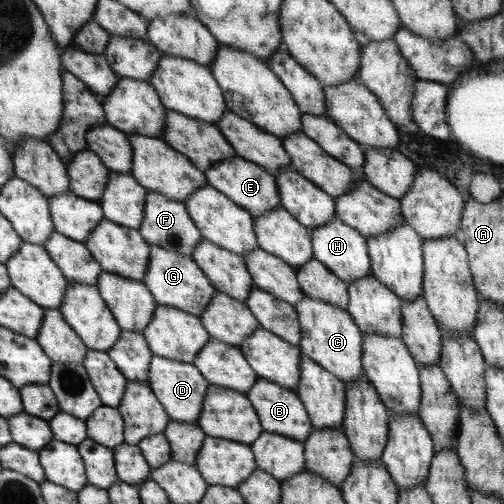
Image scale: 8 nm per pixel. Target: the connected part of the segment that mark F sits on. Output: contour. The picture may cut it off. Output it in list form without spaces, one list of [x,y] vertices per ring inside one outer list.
[[[145,192],[144,215],[138,228],[141,238],[150,246],[158,246],[191,257],[194,248],[200,243],[201,235],[188,215],[184,203],[169,200],[159,193]]]

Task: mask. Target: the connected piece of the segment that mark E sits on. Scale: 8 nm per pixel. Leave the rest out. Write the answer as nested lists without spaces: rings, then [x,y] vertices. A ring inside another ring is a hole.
[[[230,156],[227,160],[215,162],[203,172],[203,176],[209,187],[221,192],[239,208],[244,208],[252,218],[269,212],[280,204],[280,196],[275,188],[273,177],[265,172],[265,169],[253,162],[243,160],[240,156]]]

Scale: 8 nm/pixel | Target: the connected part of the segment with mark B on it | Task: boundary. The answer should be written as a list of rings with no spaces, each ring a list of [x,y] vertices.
[[[256,377],[253,386],[245,395],[255,409],[263,431],[289,437],[297,442],[303,442],[313,431],[306,410],[294,391],[287,390],[273,384],[273,382]]]

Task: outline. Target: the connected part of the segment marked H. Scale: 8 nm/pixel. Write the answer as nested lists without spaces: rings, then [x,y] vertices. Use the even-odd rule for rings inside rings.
[[[334,216],[327,224],[319,224],[310,229],[312,258],[329,269],[341,282],[349,283],[351,280],[370,275],[370,262],[366,240],[353,228],[345,226]]]

